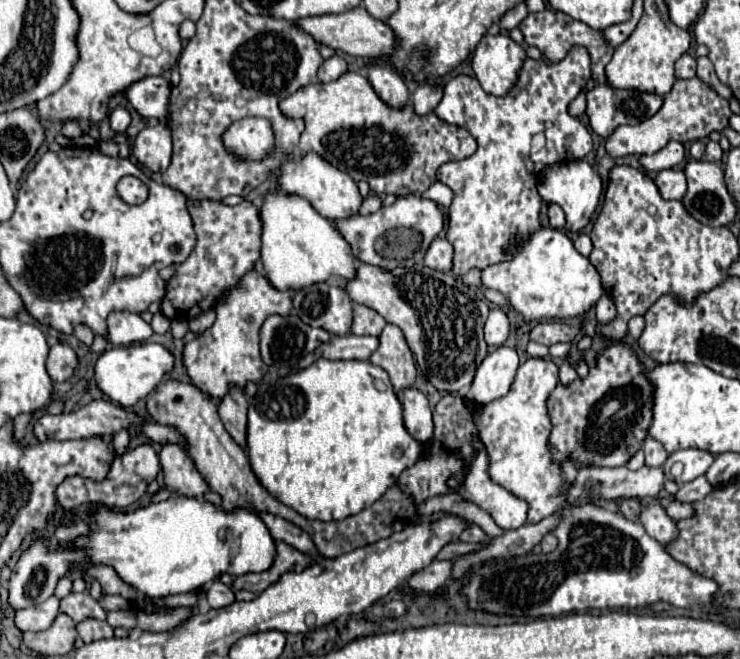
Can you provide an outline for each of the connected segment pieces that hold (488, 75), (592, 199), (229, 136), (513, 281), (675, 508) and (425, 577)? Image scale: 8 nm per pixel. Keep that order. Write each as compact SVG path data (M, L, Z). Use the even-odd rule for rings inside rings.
M487 34L477 44L471 66L485 92L493 96L507 96L519 80L525 58L525 48L509 36Z
M571 160L571 162L561 162L561 164L553 164L547 166L543 170L543 178L537 186L539 196L543 200L543 210L541 210L541 220L547 226L547 208L551 204L557 204L563 208L565 216L567 216L567 230L569 232L581 232L589 222L591 216L595 214L601 196L603 196L603 180L601 176L593 170L593 166L585 160Z
M267 118L235 120L221 136L225 148L243 162L265 160L275 148L273 126Z
M539 228L531 232L525 242L511 244L507 252L511 254L509 260L483 270L483 286L507 294L515 310L525 320L581 316L603 294L601 278L595 266L573 248L573 242L561 230Z
M675 500L675 502L667 502L667 504L665 504L665 512L667 512L669 518L681 520L681 518L689 518L689 514L693 514L693 506Z
M433 560L427 568L419 570L417 574L413 574L407 584L411 590L415 590L417 594L425 594L425 592L435 592L439 590L449 578L451 578L451 572L453 572L453 562L447 560Z

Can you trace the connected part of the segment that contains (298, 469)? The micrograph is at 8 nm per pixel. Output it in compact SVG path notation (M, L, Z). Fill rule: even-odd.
M319 358L309 368L299 370L299 372L287 376L287 378L279 378L275 384L267 386L261 392L257 390L257 396L249 404L247 446L249 446L249 462L253 466L253 472L257 474L257 478L261 478L261 484L269 490L269 494L273 494L285 506L297 510L301 516L319 518L319 520L341 520L341 518L359 514L361 510L365 510L365 506L371 506L377 498L381 498L381 494L385 494L395 484L399 474L405 468L413 466L413 462L423 452L423 444L413 440L409 436L409 432L405 430L401 400L397 398L397 394L395 394L395 390L391 386L391 380L389 380L389 376L387 376L387 372L383 368L373 366L371 362L361 362L361 360L325 360L325 358ZM397 448L403 452L399 458L395 456Z

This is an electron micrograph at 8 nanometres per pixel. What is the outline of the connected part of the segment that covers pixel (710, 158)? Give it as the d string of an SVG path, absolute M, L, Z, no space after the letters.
M709 140L709 142L707 142L707 152L705 152L703 158L705 158L707 162L717 162L717 164L719 164L719 162L721 162L721 156L723 156L721 146L719 146L717 142L711 142L711 140Z

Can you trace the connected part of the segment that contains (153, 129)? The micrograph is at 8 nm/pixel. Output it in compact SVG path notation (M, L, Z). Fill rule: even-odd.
M165 124L145 126L133 142L135 158L151 172L165 172L171 160L171 130Z

